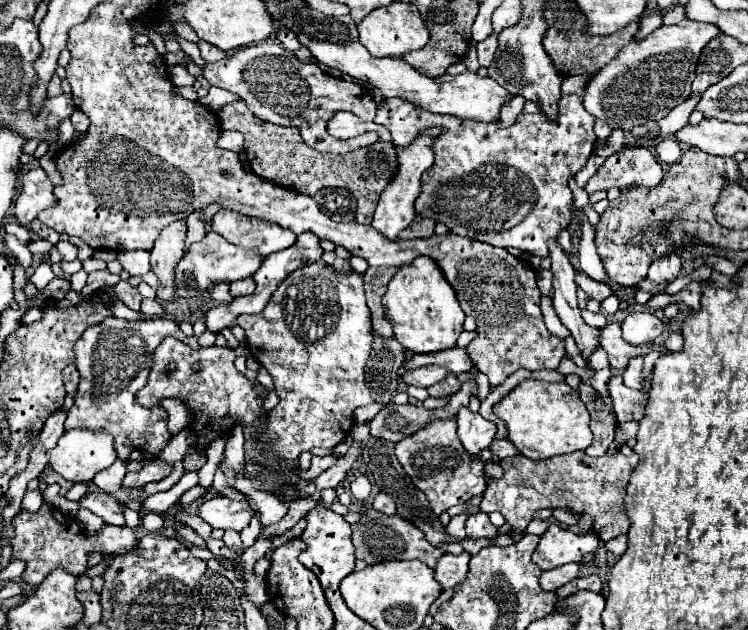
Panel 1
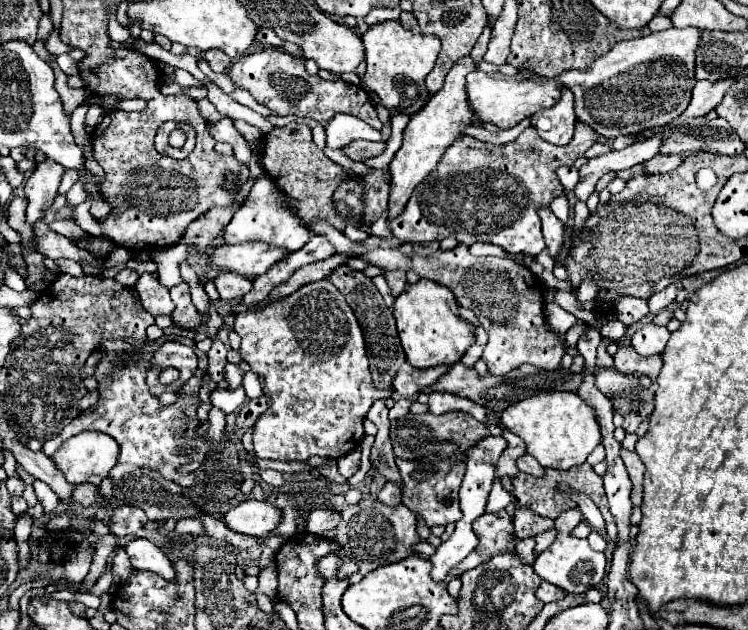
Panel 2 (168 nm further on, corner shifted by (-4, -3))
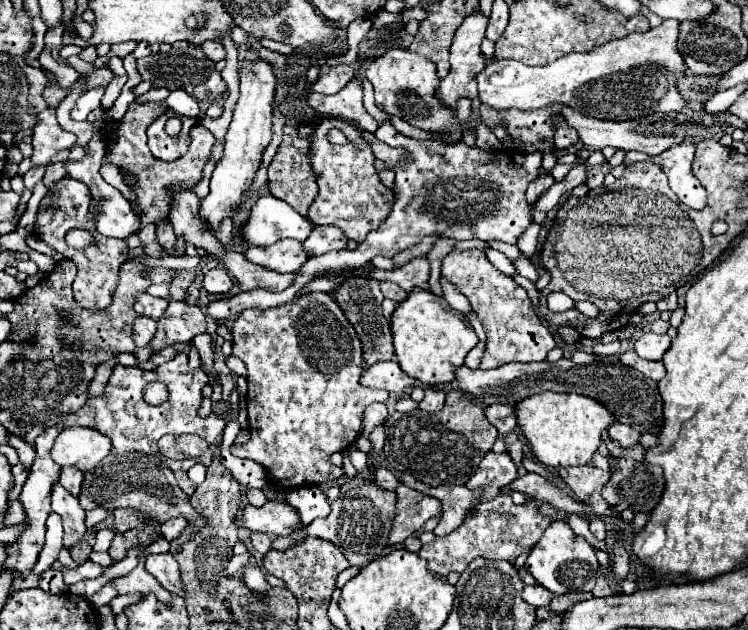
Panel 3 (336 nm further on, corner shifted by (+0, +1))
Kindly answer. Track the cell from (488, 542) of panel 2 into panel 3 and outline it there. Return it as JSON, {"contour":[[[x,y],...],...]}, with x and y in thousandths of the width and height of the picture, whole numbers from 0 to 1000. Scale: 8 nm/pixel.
{"contour":[[[668,784],[655,797],[639,800],[639,810],[634,810],[634,816],[626,816],[618,835],[591,854],[580,854],[578,860],[567,863],[559,879],[572,889],[572,905],[588,914],[599,914],[602,908],[620,908],[620,902],[639,883],[652,889],[679,889],[682,895],[687,895],[687,889],[698,876],[709,876],[709,870],[722,857],[727,838],[741,825],[759,829],[759,819],[727,819],[722,816],[717,794],[687,800],[679,784]]]}

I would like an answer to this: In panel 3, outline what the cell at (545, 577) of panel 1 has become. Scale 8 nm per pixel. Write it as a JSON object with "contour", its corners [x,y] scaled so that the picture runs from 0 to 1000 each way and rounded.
{"contour":[[[701,930],[698,949],[701,949],[701,956],[711,959],[714,965],[719,965],[719,962],[735,959],[735,952],[741,949],[741,943],[735,943],[735,937],[730,937],[725,930]]]}

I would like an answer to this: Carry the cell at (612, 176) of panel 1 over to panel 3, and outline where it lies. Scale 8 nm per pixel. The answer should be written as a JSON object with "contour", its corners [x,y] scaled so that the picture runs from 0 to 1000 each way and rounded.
{"contour":[[[920,219],[917,225],[904,229],[880,248],[866,248],[858,241],[840,241],[837,260],[842,263],[853,254],[869,254],[869,257],[880,260],[888,270],[888,276],[893,279],[894,295],[906,311],[906,317],[912,324],[917,324],[920,330],[939,333],[944,327],[944,302],[939,298],[939,292],[928,283],[928,276],[922,270],[928,241],[930,241],[930,225],[925,219]]]}

